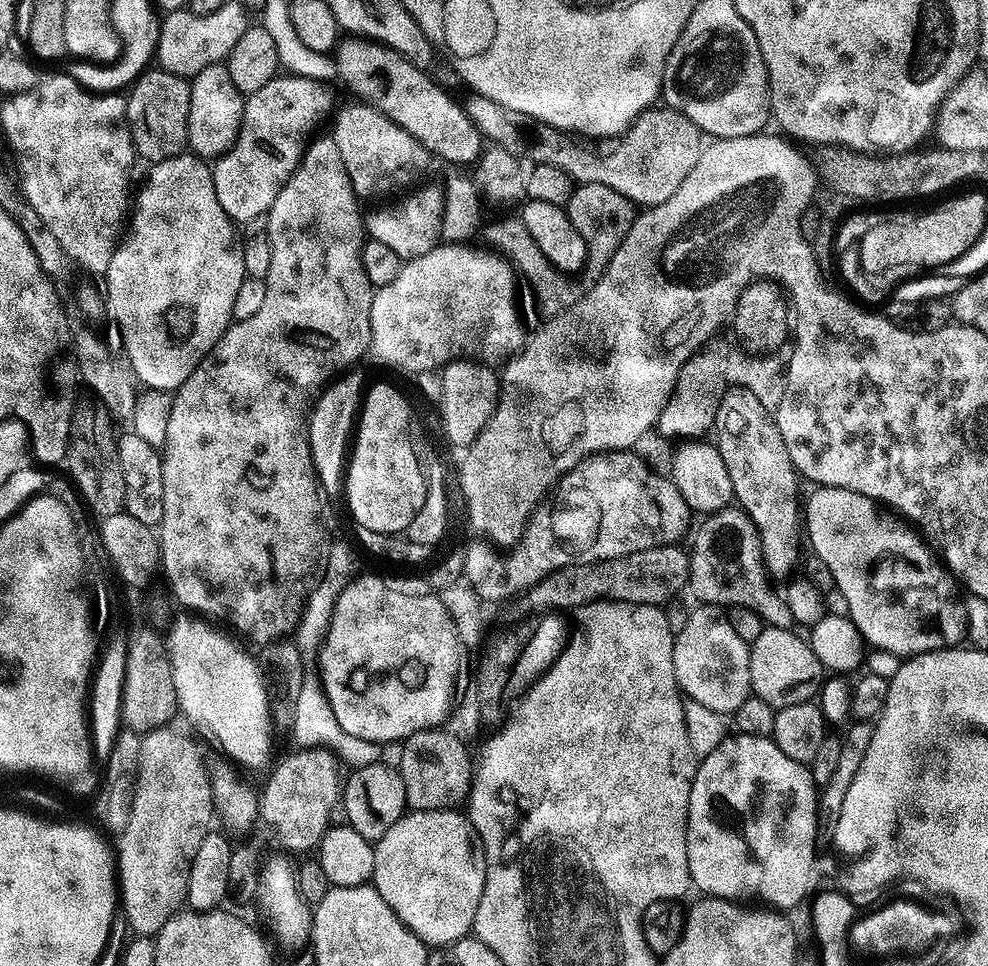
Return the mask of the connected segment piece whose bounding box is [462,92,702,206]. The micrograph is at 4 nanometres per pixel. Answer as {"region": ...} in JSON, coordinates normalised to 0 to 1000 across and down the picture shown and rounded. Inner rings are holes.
{"region":[[[478,95],[469,100],[470,117],[476,126],[486,136],[487,142],[495,150],[502,150],[516,159],[529,163],[531,157],[544,170],[556,170],[571,174],[584,192],[608,190],[626,197],[644,213],[672,211],[686,193],[694,185],[694,180],[702,176],[711,156],[711,138],[698,122],[675,110],[661,110],[648,117],[640,125],[640,131],[629,140],[627,154],[620,160],[603,161],[598,152],[590,153],[586,144],[576,138],[558,133],[547,124],[536,122],[527,116],[516,114],[500,101]]]}

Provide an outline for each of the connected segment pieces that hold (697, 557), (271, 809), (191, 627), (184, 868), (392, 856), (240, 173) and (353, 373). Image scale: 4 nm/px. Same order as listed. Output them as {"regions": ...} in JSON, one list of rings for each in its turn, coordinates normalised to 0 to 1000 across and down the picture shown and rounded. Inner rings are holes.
{"regions":[[[[745,524],[720,531],[712,538],[706,551],[701,552],[702,559],[697,570],[697,614],[700,613],[704,622],[712,625],[724,625],[732,629],[755,627],[767,635],[778,649],[802,650],[803,637],[793,616],[781,607],[782,601],[770,571],[769,554],[762,538]]],[[[331,774],[301,775],[296,778],[296,781],[291,782],[287,787],[280,791],[279,795],[274,799],[267,814],[266,820],[264,818],[261,826],[261,843],[265,851],[267,849],[269,852],[275,853],[280,865],[291,879],[298,882],[308,882],[314,878],[319,879],[323,875],[325,866],[328,865],[329,859],[334,855],[334,849],[332,849],[332,847],[334,845],[336,835],[338,835],[339,832],[341,835],[341,832],[343,831],[346,822],[346,805],[345,803],[342,803],[341,797],[341,795],[344,794],[344,789]]],[[[182,636],[174,646],[174,652],[168,656],[170,684],[176,693],[176,714],[178,728],[183,738],[187,737],[198,749],[203,749],[217,765],[223,769],[230,786],[236,792],[248,791],[251,795],[263,795],[271,785],[277,758],[275,741],[271,736],[271,716],[265,705],[260,684],[254,683],[237,664],[226,658],[219,650],[214,650],[210,641],[198,636]]],[[[174,752],[159,754],[143,765],[138,821],[134,824],[134,837],[128,859],[119,865],[119,932],[123,937],[123,948],[126,944],[139,970],[156,971],[164,959],[168,959],[171,950],[187,939],[192,892],[196,892],[196,883],[200,876],[204,876],[204,867],[209,867],[216,856],[217,833],[212,796],[209,791],[206,795],[206,787],[197,768],[176,755]]],[[[466,839],[410,840],[409,844],[379,874],[379,901],[376,918],[395,938],[395,942],[430,979],[452,979],[478,965],[484,934],[492,913],[490,877],[471,842]]],[[[280,77],[265,93],[250,96],[247,106],[247,121],[243,127],[243,138],[232,157],[227,158],[214,171],[217,201],[221,201],[221,209],[225,217],[240,233],[246,234],[254,228],[266,225],[277,213],[277,205],[285,197],[285,193],[296,183],[304,170],[305,164],[317,144],[320,131],[328,123],[337,119],[336,95],[327,83],[315,83],[295,77]]],[[[362,382],[349,384],[329,402],[318,417],[312,434],[312,457],[321,500],[331,514],[342,510],[343,507],[345,510],[346,507],[352,463],[371,399],[369,387]]]]}

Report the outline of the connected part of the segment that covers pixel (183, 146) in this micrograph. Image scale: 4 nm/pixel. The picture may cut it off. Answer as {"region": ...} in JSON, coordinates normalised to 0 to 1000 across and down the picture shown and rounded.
{"region":[[[161,68],[147,72],[138,80],[128,102],[130,134],[134,140],[134,150],[138,152],[138,160],[143,167],[150,166],[149,169],[155,171],[168,164],[187,160],[190,153],[193,92],[193,86],[187,80],[167,75]]]}

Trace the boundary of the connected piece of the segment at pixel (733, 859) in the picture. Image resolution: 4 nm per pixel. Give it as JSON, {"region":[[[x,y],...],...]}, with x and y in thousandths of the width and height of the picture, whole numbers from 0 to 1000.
{"region":[[[738,760],[704,792],[694,863],[694,888],[700,915],[709,918],[713,922],[710,924],[717,930],[772,934],[785,942],[806,940],[814,931],[817,933],[822,919],[822,898],[828,885],[827,823],[828,813],[821,794],[804,789],[804,785],[796,785],[780,764]]]}

